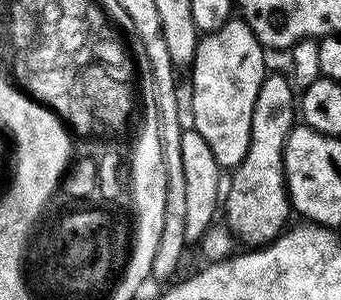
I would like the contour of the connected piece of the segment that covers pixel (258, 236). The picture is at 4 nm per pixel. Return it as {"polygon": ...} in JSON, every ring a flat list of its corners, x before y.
{"polygon":[[267,73,260,84,256,108,252,108,252,136,248,152,233,171,234,179,231,182,229,179,228,189,224,194,225,225,239,243,246,242,242,244,250,248,261,248,266,243,273,242,291,221,290,191,286,189,284,172,284,144,290,130,296,125,296,87,283,74]]}

